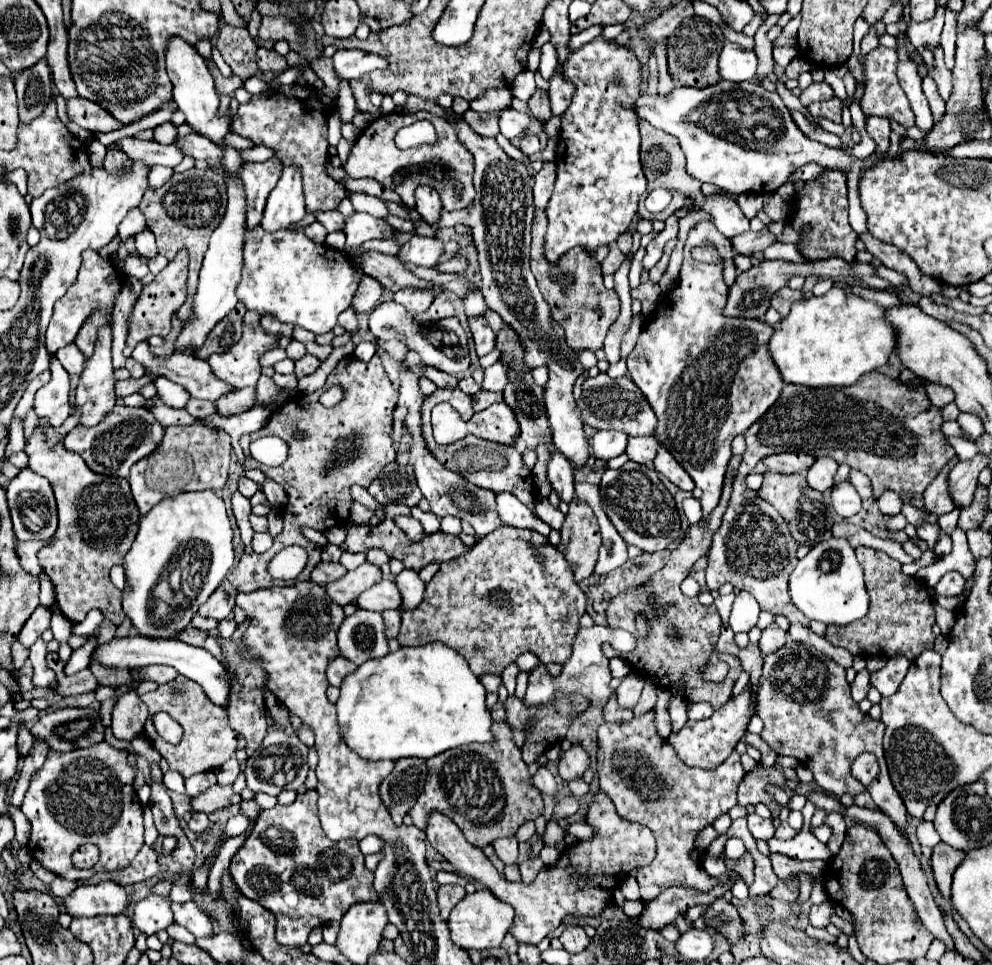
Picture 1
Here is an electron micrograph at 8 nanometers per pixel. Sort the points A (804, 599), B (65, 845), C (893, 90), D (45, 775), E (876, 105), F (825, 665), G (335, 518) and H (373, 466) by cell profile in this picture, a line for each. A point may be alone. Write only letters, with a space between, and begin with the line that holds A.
A
B D
C E
F
G H

